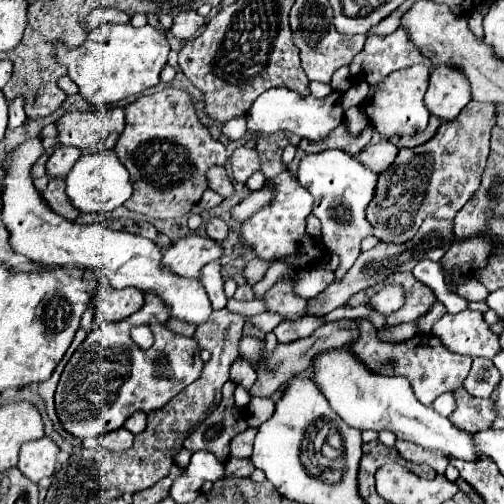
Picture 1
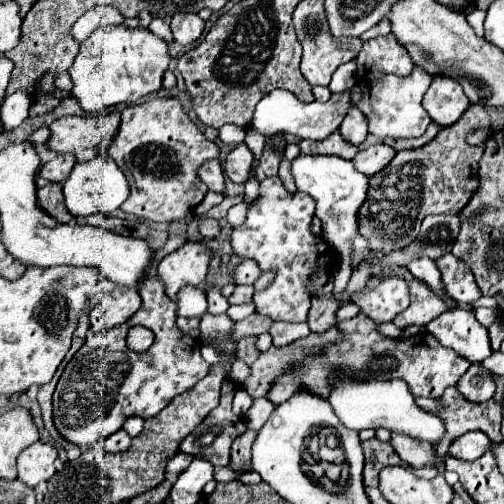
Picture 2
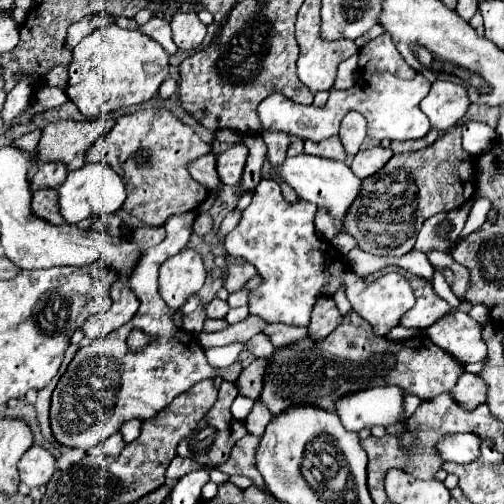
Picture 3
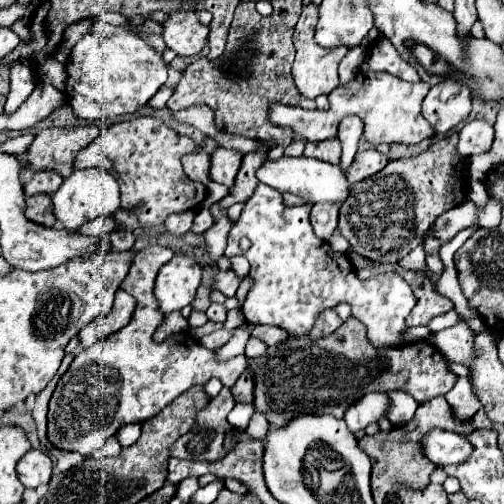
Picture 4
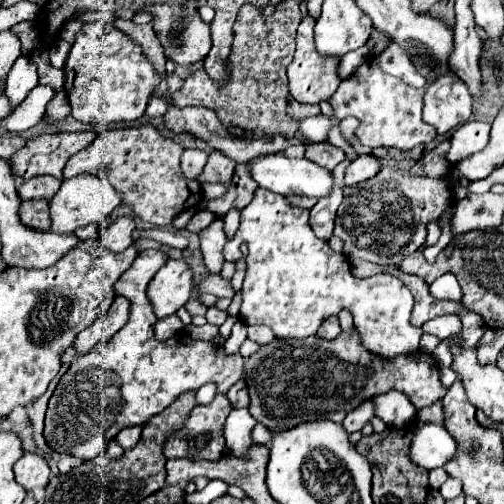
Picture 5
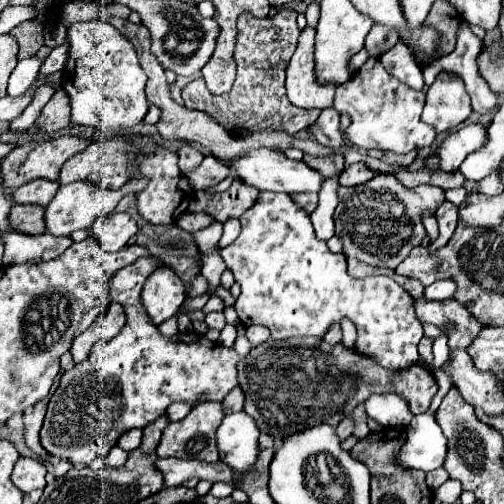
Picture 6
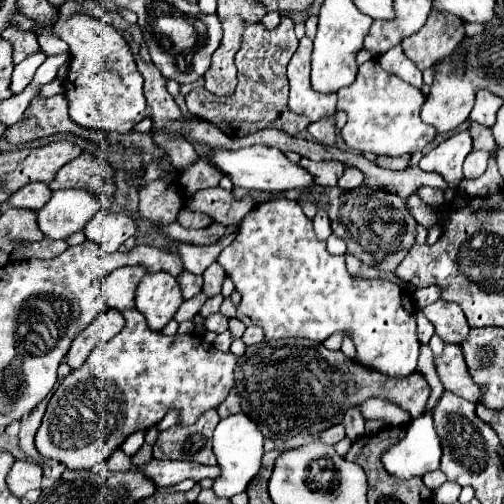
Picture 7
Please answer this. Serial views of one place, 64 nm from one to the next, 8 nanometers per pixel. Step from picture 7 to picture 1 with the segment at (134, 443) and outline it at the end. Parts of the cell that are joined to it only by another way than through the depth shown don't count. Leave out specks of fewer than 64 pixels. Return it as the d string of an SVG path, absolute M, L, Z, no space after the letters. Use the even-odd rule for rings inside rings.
M134 412L134 414L124 422L124 426L128 426L128 430L130 430L132 434L142 432L142 430L146 428L146 414L144 414L144 412Z

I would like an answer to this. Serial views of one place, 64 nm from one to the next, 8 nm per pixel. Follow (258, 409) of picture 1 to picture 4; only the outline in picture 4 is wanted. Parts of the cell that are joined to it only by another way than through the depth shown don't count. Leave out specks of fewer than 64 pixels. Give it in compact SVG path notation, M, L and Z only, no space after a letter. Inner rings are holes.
M254 414L252 416L252 424L248 426L248 430L246 430L246 434L250 436L250 438L254 438L254 440L264 440L266 438L266 432L268 432L268 420L264 418L264 414Z

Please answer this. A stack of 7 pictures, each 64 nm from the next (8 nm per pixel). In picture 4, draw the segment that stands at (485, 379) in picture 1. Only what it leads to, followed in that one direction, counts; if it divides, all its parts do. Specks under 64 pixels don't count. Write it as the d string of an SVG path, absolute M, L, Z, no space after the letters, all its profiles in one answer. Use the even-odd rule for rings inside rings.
M458 378L454 388L446 394L446 400L458 422L470 420L480 410L480 402L476 400L476 396L472 396L472 386L468 384L468 378Z

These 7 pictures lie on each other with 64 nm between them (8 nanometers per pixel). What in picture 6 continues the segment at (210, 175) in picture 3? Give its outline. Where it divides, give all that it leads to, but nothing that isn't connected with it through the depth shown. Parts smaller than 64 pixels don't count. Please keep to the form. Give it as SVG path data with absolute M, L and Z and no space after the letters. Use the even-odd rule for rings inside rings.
M184 144L178 148L178 168L182 174L196 168L196 164L200 164L200 160L204 160L202 152L198 152L192 144Z

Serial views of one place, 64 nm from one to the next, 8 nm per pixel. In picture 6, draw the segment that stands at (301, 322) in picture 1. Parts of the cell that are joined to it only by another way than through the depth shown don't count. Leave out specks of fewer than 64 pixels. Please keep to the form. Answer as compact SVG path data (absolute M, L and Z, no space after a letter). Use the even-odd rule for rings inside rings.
M248 326L246 332L244 332L244 336L248 338L248 342L250 342L252 346L256 346L256 344L264 342L266 338L270 338L270 332L268 332L268 328L264 328L264 326Z

